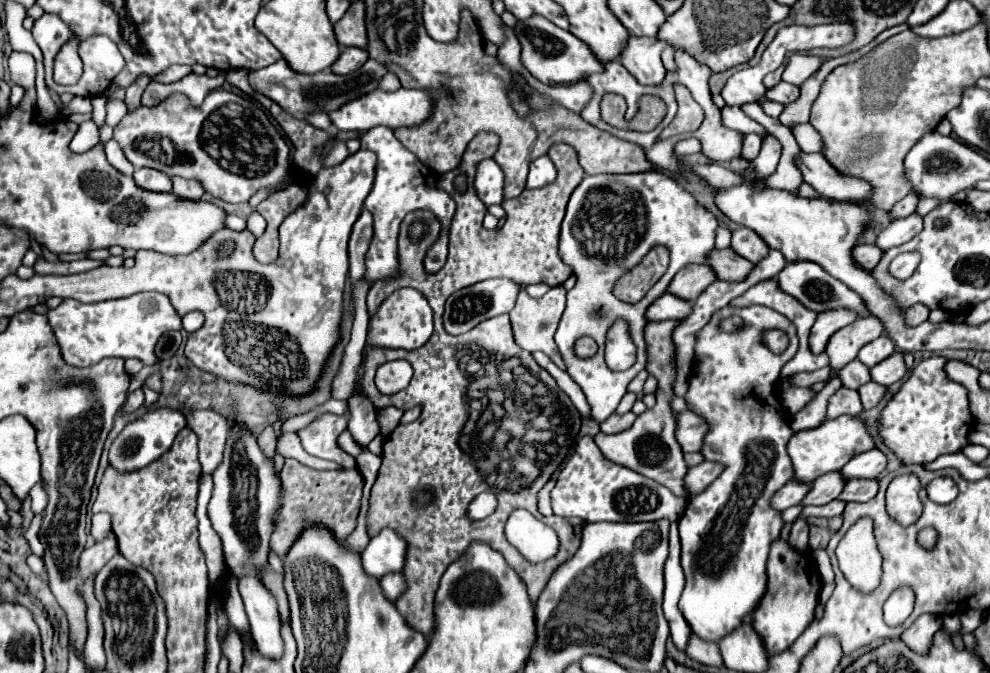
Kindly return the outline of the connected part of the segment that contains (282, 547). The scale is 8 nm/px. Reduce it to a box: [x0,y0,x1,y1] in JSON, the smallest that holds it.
[270,460,363,556]

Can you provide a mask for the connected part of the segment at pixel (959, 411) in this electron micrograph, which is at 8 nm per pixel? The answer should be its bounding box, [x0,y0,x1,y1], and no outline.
[878,358,974,464]

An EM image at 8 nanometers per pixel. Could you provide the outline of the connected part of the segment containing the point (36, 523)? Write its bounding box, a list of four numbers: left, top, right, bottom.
[23,514,44,557]

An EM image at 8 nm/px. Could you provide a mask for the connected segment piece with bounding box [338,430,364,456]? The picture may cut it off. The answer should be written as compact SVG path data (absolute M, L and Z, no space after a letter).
M346 430L344 434L340 434L338 444L340 444L340 448L342 448L344 452L348 452L350 456L358 456L358 454L364 450L364 448L360 448L360 444L356 444L356 440L352 440L352 436L350 436L348 430Z

